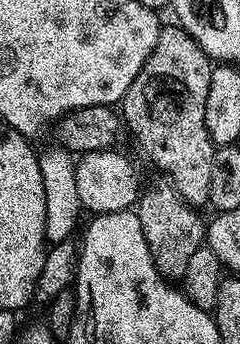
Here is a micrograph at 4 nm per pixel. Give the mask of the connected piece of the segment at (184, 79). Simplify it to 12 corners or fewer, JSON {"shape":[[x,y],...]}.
{"shape":[[178,25],[121,101],[139,147],[208,206],[213,60]]}

